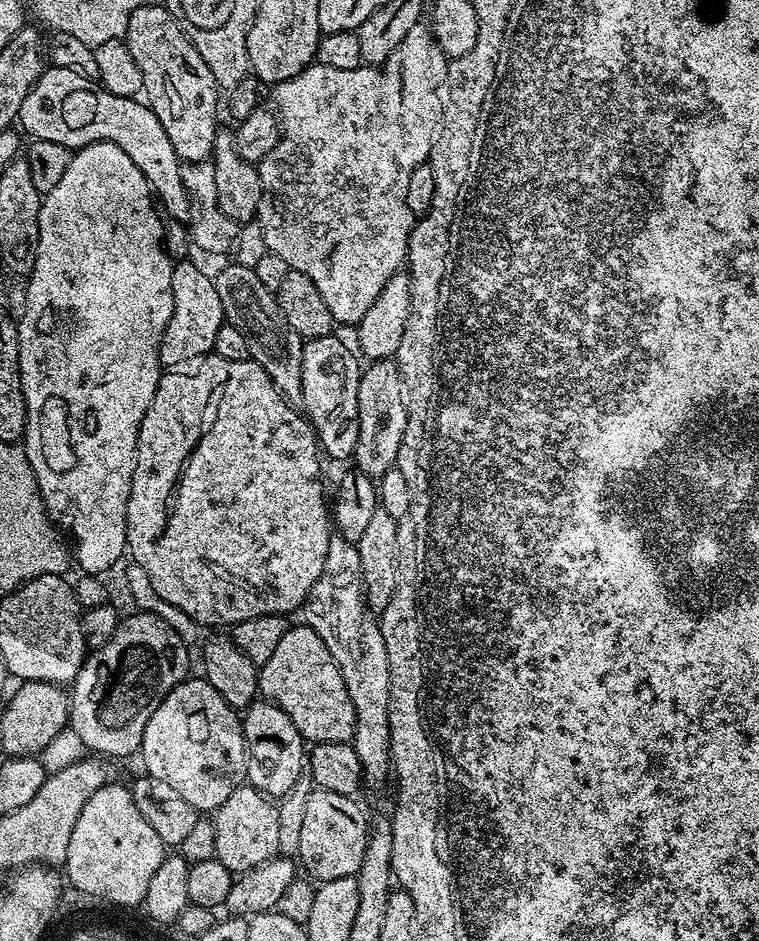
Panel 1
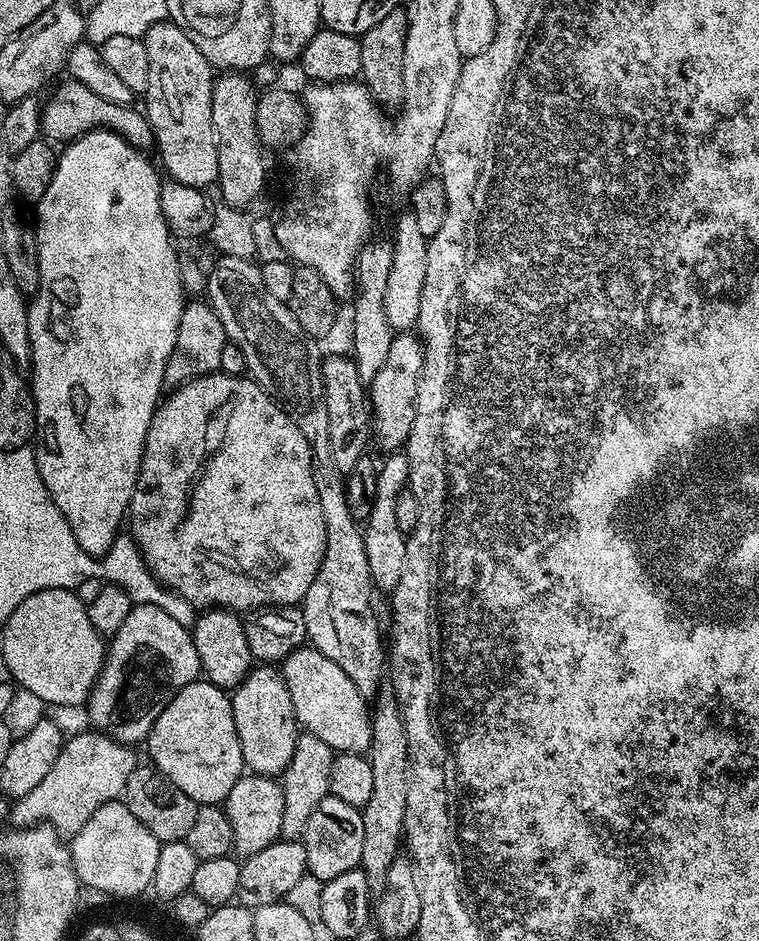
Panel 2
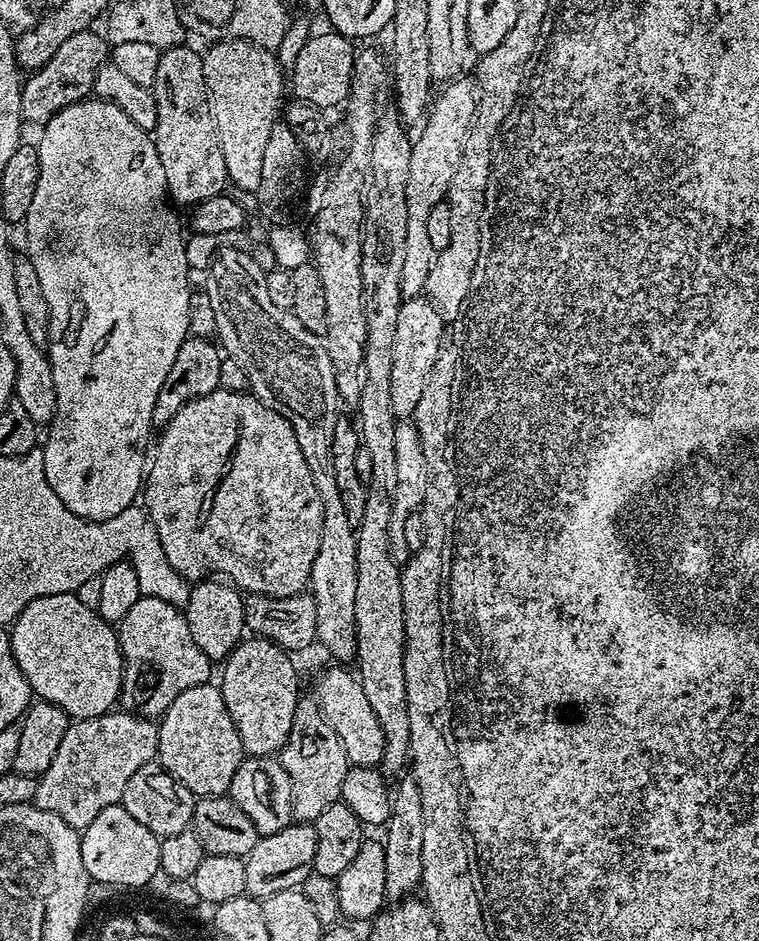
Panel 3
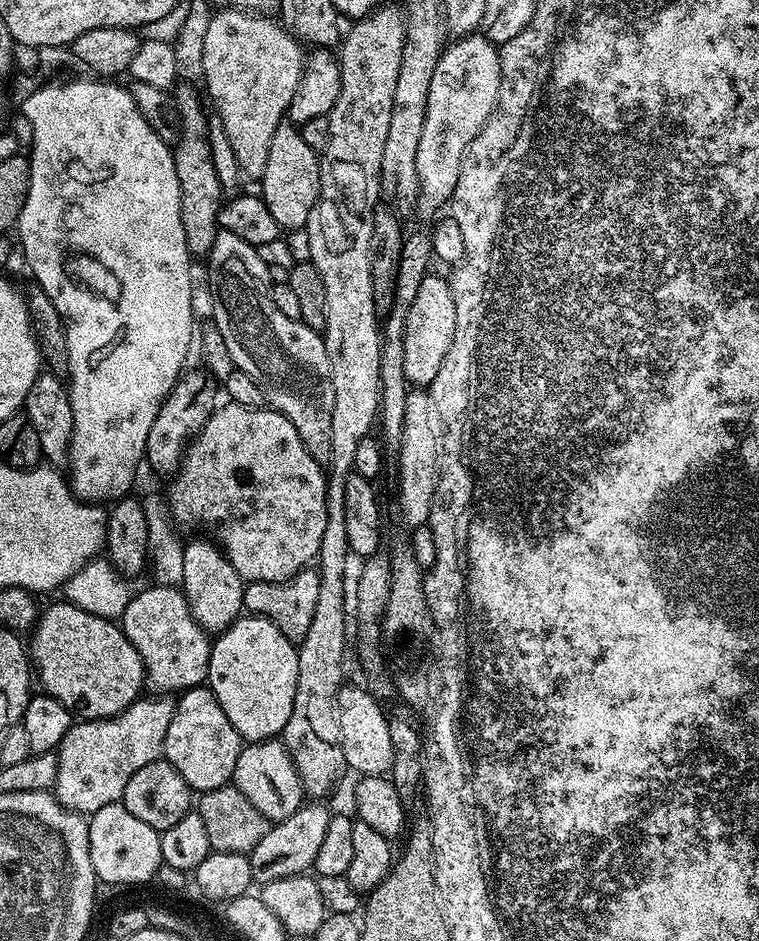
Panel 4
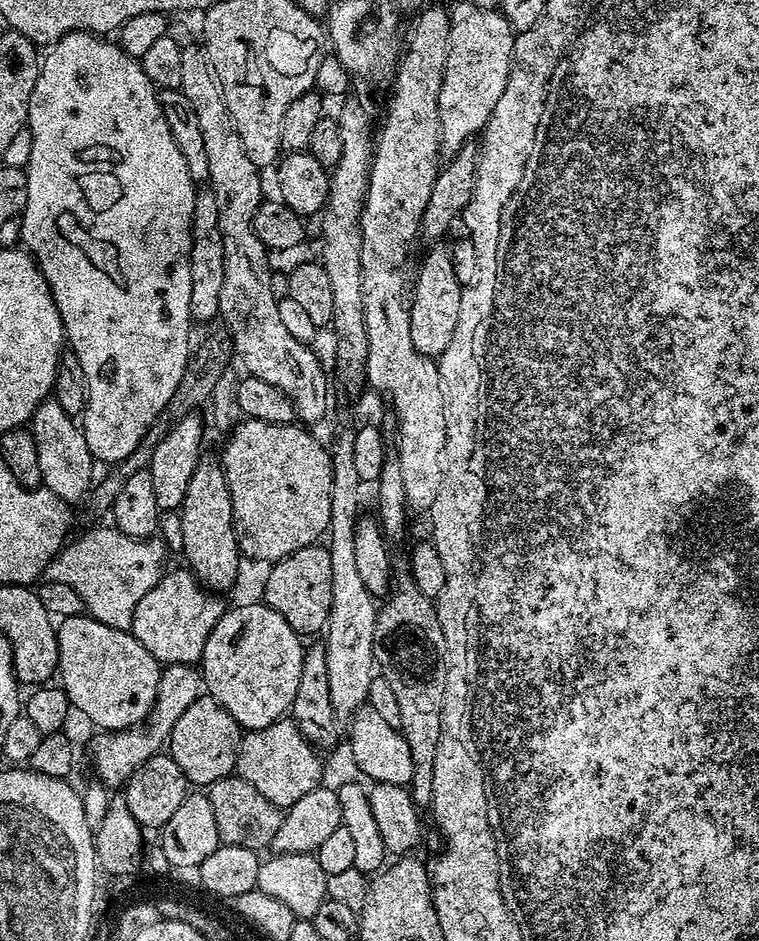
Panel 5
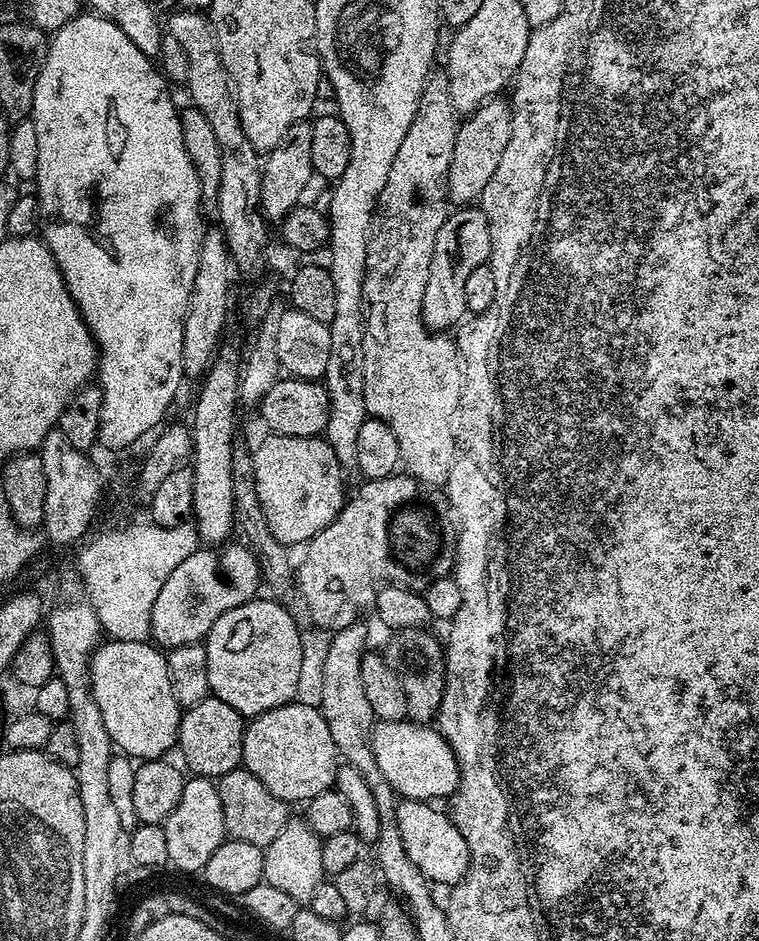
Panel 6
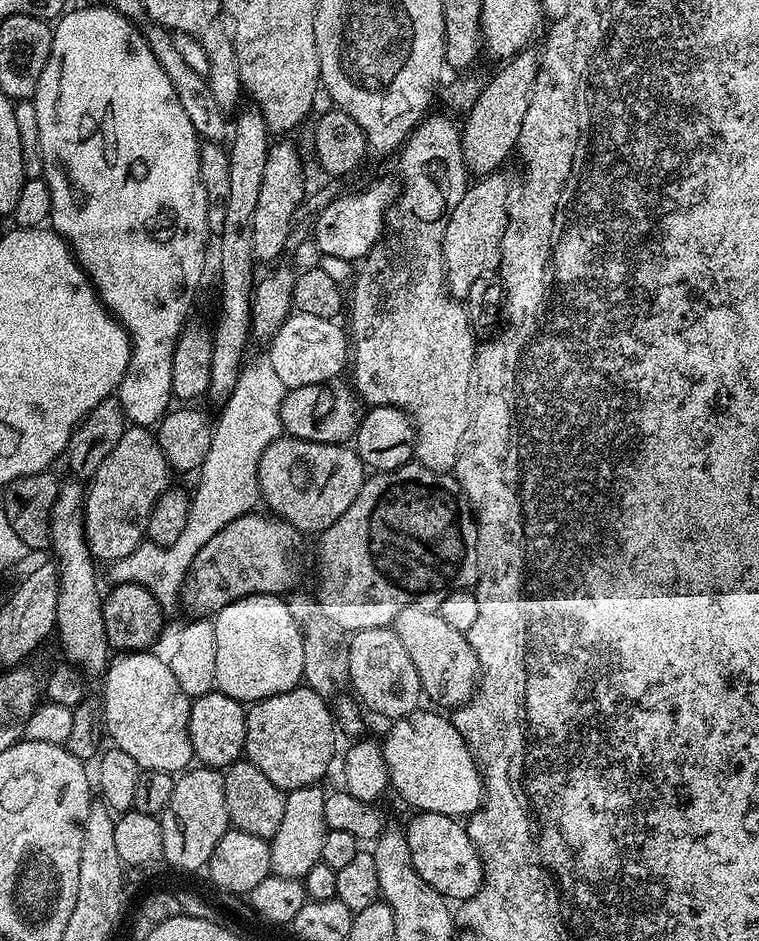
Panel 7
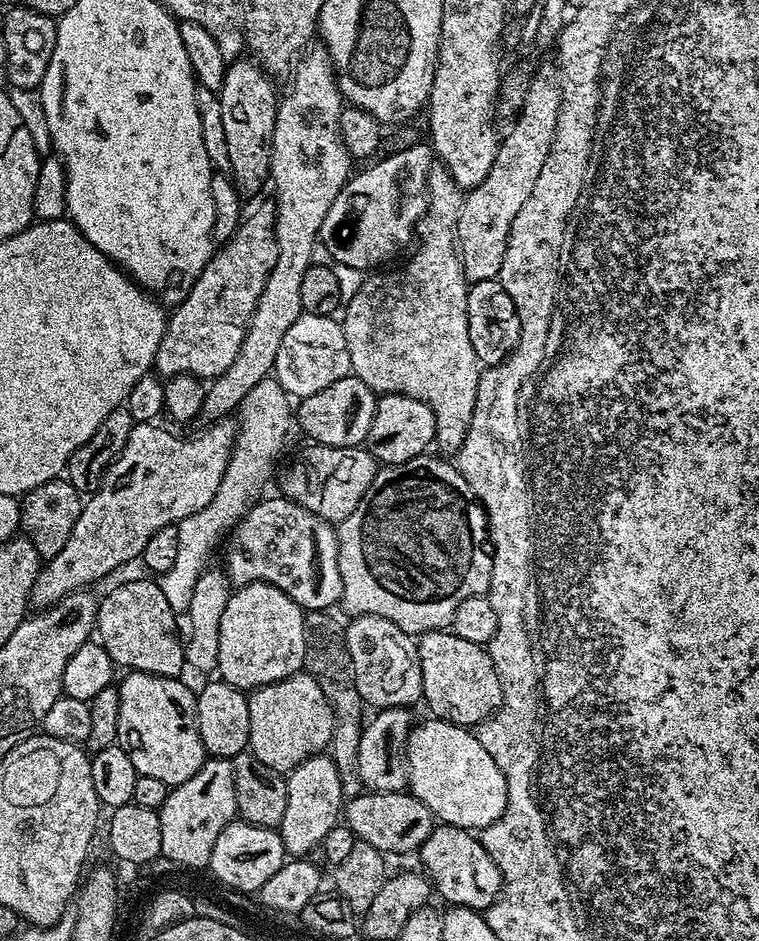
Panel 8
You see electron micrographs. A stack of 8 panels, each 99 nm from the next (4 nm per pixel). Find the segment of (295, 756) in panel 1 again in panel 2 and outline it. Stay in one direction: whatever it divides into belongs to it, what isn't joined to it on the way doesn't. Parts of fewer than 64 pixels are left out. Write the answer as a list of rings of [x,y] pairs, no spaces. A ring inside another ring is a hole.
[[[268,662],[253,667],[244,681],[231,693],[230,699],[234,730],[238,730],[245,769],[257,776],[279,777],[294,754],[298,735],[294,702],[290,702],[290,690],[281,669]]]

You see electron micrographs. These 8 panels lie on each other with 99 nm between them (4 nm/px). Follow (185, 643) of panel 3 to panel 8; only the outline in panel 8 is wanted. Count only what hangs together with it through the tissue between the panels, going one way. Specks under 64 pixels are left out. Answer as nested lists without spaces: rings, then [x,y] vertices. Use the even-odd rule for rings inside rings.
[[[283,494],[272,496],[269,500],[257,499],[243,519],[236,524],[231,533],[233,544],[228,552],[226,575],[233,585],[269,584],[282,590],[305,613],[320,612],[332,608],[342,601],[342,574],[338,568],[338,538],[336,528],[329,521],[318,518],[310,510],[298,506]]]

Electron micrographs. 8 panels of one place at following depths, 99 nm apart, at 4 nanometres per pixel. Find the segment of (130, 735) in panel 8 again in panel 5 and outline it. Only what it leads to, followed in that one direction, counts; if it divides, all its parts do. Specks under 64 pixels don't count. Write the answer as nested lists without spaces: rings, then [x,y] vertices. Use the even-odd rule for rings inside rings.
[[[87,614],[81,616],[68,616],[64,621],[59,621],[56,629],[58,640],[58,684],[68,696],[68,703],[76,708],[92,724],[97,724],[97,729],[106,732],[120,732],[123,728],[135,728],[147,721],[150,710],[156,701],[160,689],[160,674],[162,666],[134,638],[131,631],[111,628],[107,624],[96,621]]]

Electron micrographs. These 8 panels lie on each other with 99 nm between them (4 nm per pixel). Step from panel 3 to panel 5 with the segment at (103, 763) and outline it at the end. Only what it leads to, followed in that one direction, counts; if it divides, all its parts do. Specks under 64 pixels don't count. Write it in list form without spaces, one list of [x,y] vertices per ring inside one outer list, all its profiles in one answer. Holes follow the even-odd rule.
[[[170,664],[161,671],[160,689],[156,695],[154,706],[150,710],[143,726],[123,728],[120,732],[101,731],[100,737],[92,744],[92,768],[97,772],[99,783],[109,790],[119,789],[127,784],[138,766],[142,766],[157,755],[174,730],[174,722],[182,718],[182,713],[202,694],[202,672],[191,664]]]

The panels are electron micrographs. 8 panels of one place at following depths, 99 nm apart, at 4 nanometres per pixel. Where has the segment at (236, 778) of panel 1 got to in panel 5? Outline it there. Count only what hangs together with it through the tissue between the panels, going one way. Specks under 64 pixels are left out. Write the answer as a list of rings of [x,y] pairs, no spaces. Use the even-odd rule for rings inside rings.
[[[201,694],[194,702],[190,702],[189,708],[182,713],[182,718],[178,718],[178,722],[174,722],[172,737],[167,740],[166,748],[174,758],[174,762],[178,762],[178,766],[182,766],[182,774],[186,774],[189,785],[207,786],[218,782],[218,778],[235,773],[241,735],[240,724],[234,722],[234,718],[230,718],[228,711],[212,696]]]

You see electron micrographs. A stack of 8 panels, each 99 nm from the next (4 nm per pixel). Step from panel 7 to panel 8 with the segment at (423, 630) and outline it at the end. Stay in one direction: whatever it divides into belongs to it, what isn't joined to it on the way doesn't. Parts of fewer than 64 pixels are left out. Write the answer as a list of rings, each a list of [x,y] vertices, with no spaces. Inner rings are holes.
[[[441,630],[423,633],[416,649],[422,666],[423,703],[428,704],[435,719],[479,726],[503,705],[504,691],[498,670],[485,645],[466,642],[466,638],[458,638],[451,630]]]

